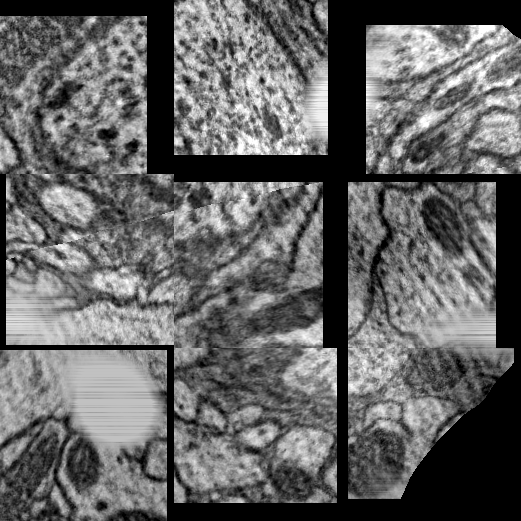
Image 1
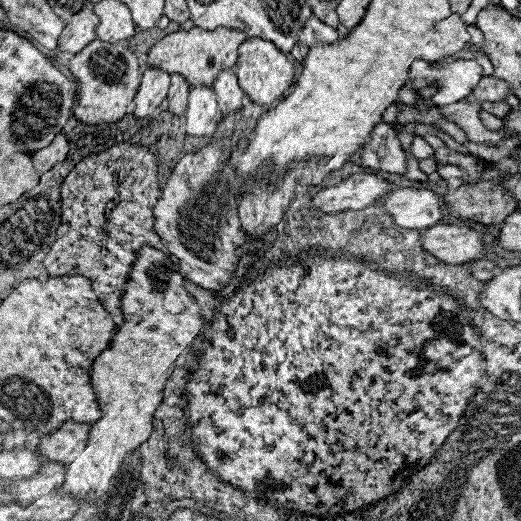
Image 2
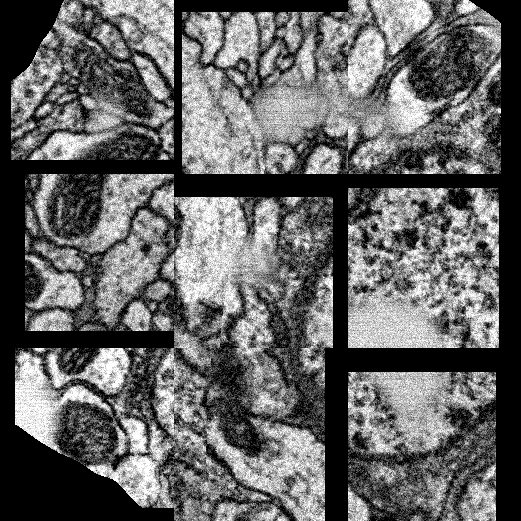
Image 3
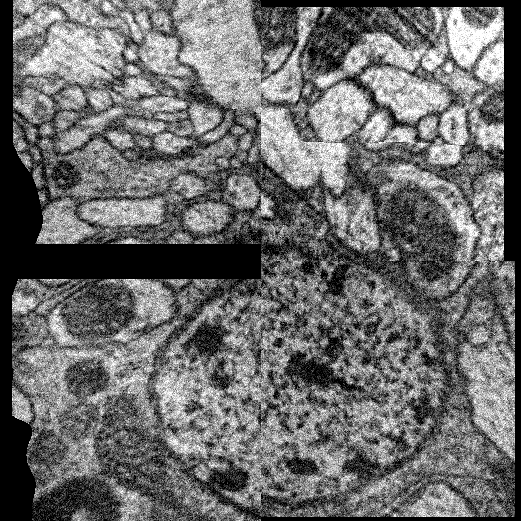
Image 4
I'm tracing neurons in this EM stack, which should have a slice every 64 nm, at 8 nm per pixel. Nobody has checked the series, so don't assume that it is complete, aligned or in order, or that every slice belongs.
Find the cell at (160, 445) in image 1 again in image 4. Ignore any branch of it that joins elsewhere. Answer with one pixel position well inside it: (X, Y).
(409, 98)

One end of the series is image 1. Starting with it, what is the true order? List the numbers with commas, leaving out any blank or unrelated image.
1, 3, 2, 4

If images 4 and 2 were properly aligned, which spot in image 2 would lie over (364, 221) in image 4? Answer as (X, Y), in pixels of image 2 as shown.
(254, 189)

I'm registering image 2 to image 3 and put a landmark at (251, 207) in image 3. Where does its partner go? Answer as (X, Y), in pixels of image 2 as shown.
(349, 173)

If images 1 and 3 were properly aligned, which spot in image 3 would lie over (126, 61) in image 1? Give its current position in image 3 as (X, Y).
(481, 247)

